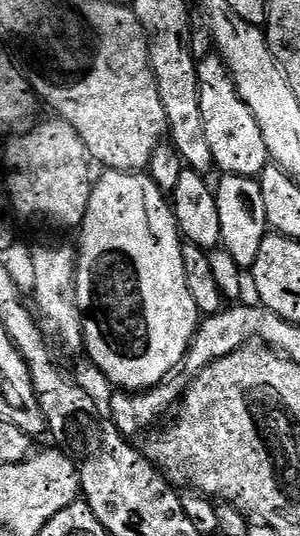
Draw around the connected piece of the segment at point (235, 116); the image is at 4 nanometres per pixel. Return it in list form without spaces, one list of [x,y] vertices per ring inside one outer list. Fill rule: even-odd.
[[[217,54],[198,60],[198,85],[200,86],[200,114],[204,114],[204,134],[208,134],[208,146],[212,149],[215,165],[226,174],[261,177],[268,166],[270,151],[264,146],[264,134],[240,98],[230,76],[228,66]]]

